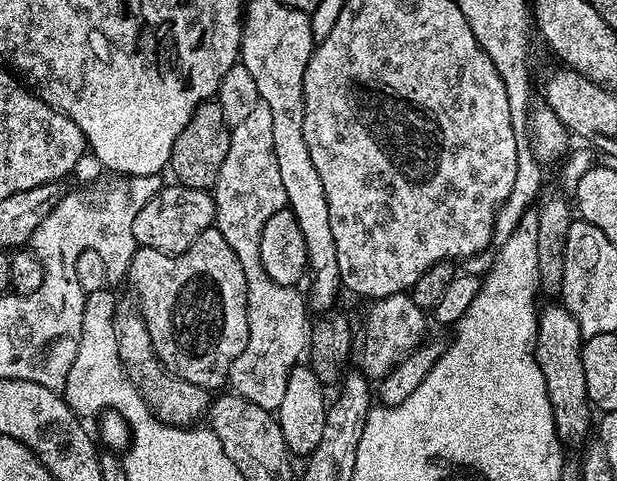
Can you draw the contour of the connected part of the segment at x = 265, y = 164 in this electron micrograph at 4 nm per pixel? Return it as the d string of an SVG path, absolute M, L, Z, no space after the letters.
M259 102L255 109L244 121L232 128L229 136L227 157L223 157L223 169L219 169L217 183L211 188L213 204L217 206L215 225L227 245L239 257L239 265L243 265L243 277L247 277L247 345L229 370L228 386L236 394L242 395L247 401L255 401L263 409L276 412L277 406L283 401L283 392L287 389L287 377L293 367L302 362L307 351L307 336L310 333L311 319L305 316L307 312L307 299L300 295L297 287L279 285L267 277L267 269L263 269L263 260L259 257L259 243L263 234L263 227L268 220L279 210L287 207L283 193L283 180L279 177L279 165L275 161L275 140L271 134L271 109Z

